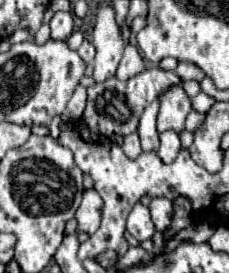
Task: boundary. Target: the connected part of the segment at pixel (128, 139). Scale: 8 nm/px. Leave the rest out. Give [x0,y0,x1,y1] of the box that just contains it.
[122,133,142,159]

